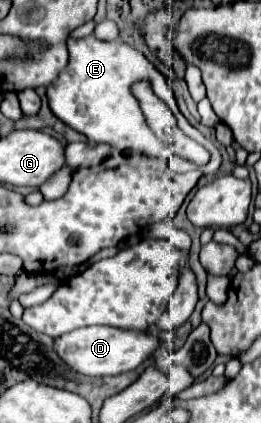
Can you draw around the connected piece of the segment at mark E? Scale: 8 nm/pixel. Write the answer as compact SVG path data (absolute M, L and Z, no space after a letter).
M94 34L80 38L80 40L68 40L68 66L58 74L58 78L46 88L46 98L52 114L60 118L64 124L74 128L76 132L84 134L88 140L96 144L112 144L120 150L136 150L150 156L162 156L160 140L156 134L148 128L144 114L136 102L136 98L130 94L130 84L142 78L148 78L152 84L152 90L170 106L174 116L178 118L180 130L200 142L210 152L210 162L206 164L206 174L214 174L220 168L222 156L218 148L204 138L190 122L180 114L174 94L170 86L166 84L164 74L134 46L118 40L98 40Z

